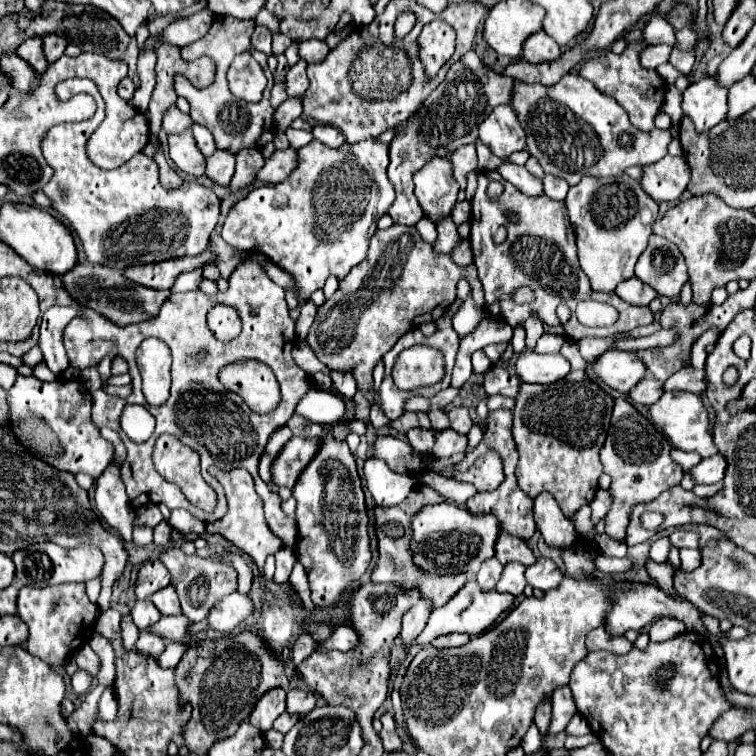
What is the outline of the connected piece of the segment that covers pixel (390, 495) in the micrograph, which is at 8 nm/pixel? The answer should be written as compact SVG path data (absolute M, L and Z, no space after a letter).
M373 457L365 461L365 479L367 489L371 491L379 507L391 507L401 503L417 485L417 479L413 475L393 473L385 461Z

